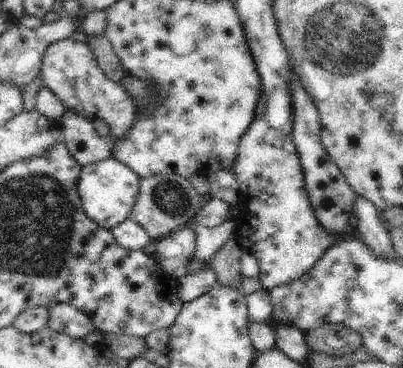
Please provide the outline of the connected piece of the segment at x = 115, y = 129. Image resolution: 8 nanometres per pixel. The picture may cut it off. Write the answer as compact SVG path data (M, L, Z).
M65 37L54 44L50 44L44 52L40 77L57 97L66 110L72 110L76 116L84 116L86 120L104 120L110 126L110 134L107 140L114 150L114 143L130 132L130 128L137 121L136 109L132 98L126 94L126 90L117 82L112 82L102 72L92 48L88 42L74 40L72 37Z

